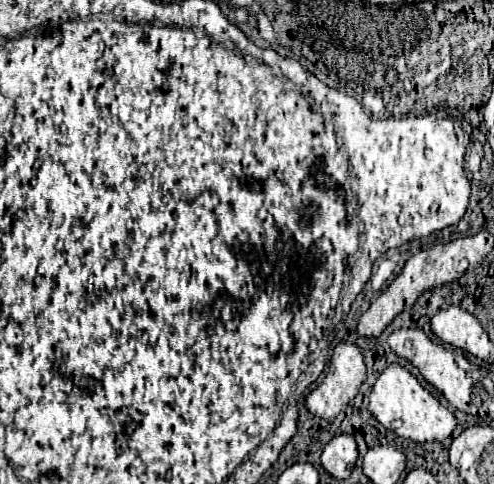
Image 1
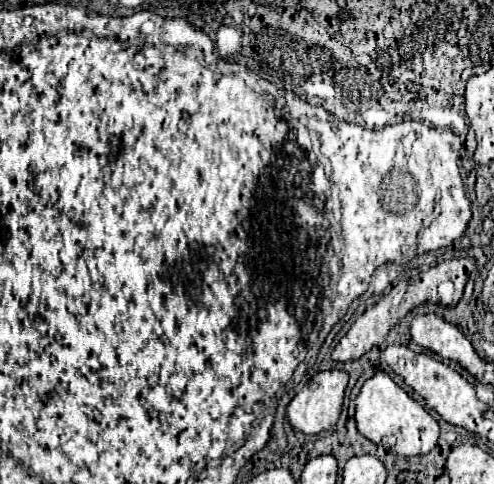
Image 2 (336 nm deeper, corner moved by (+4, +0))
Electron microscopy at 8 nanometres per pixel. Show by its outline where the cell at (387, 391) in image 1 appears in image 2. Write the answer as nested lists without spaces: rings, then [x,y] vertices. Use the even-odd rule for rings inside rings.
[[[377,372],[363,384],[355,398],[355,420],[357,430],[365,438],[395,450],[399,456],[427,454],[439,440],[439,422],[415,398],[411,398],[409,392],[397,386],[387,372]]]

